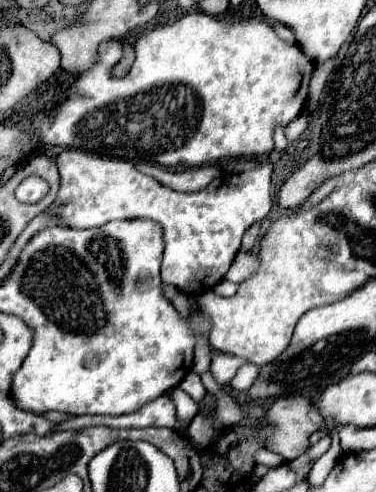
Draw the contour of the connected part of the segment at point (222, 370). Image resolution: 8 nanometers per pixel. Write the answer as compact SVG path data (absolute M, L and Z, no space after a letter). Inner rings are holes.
M221 352L211 354L211 374L215 382L221 386L225 386L233 378L233 372L237 372L237 368L243 364L245 364L243 360L237 360L235 356L229 354L221 354Z

